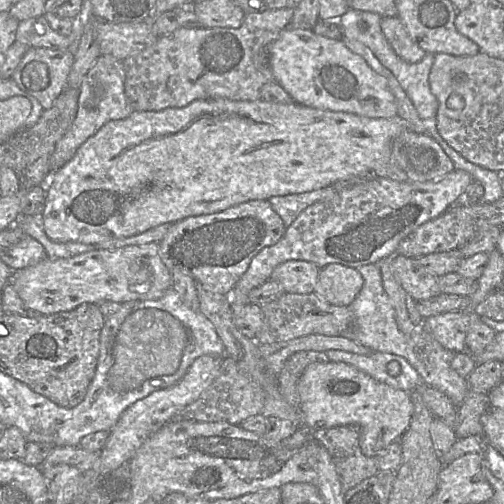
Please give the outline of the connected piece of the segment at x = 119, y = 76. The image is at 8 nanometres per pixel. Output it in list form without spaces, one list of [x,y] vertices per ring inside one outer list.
[[[100,55],[87,72],[79,87],[78,109],[76,117],[65,135],[57,142],[50,158],[51,174],[65,165],[77,149],[104,124],[111,120],[127,118],[133,108],[125,94],[125,71],[122,61],[106,55]]]

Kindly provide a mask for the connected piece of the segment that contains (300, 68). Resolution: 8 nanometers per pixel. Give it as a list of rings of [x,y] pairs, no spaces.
[[[285,28],[269,49],[270,67],[276,81],[297,104],[347,112],[368,118],[392,118],[397,116],[397,104],[386,79],[377,74],[359,55],[353,53],[340,39],[330,39],[312,30]]]

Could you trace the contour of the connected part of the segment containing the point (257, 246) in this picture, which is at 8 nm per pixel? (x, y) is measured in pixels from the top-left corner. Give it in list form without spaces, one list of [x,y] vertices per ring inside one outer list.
[[[251,200],[221,212],[173,223],[158,243],[158,253],[171,274],[189,275],[208,292],[230,295],[253,257],[263,248],[276,244],[286,229],[268,200]]]

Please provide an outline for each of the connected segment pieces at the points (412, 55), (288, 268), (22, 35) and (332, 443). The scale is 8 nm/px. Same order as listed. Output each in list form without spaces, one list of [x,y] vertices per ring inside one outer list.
[[[382,17],[381,29],[395,53],[408,63],[417,63],[426,56],[426,51],[420,48],[409,36],[400,19]]]
[[[291,260],[278,265],[269,280],[279,283],[287,294],[311,294],[320,270],[313,263]]]
[[[44,16],[19,22],[16,41],[32,48],[67,49],[70,38],[54,31]]]
[[[337,426],[312,431],[334,462],[345,493],[379,472],[376,457],[365,456],[360,448],[360,431],[356,426]]]

